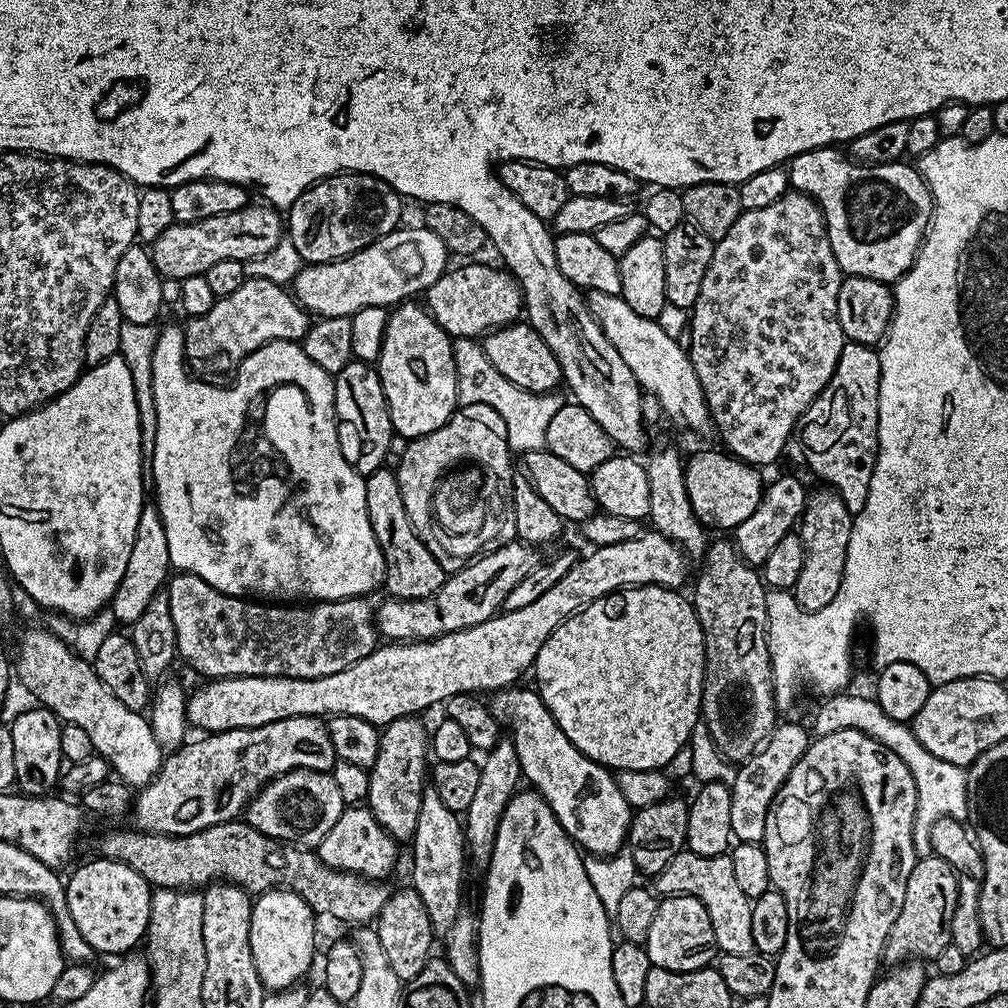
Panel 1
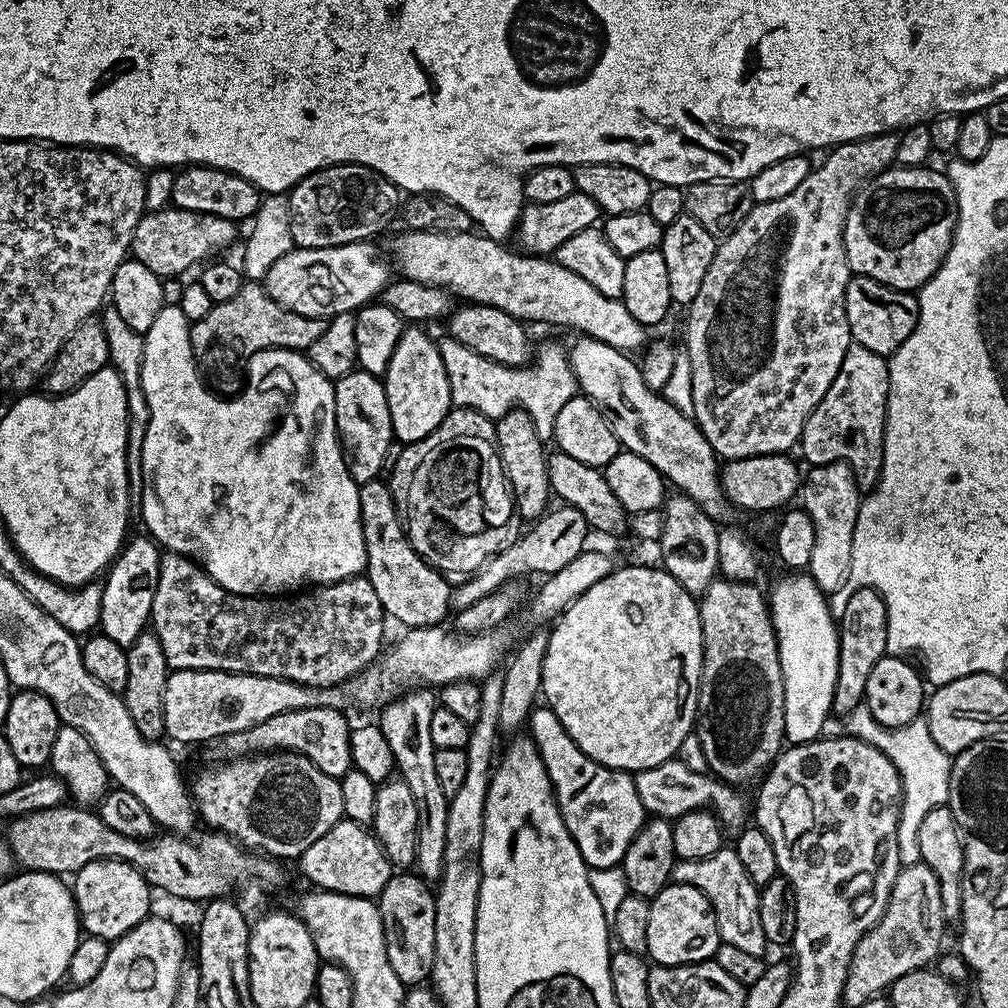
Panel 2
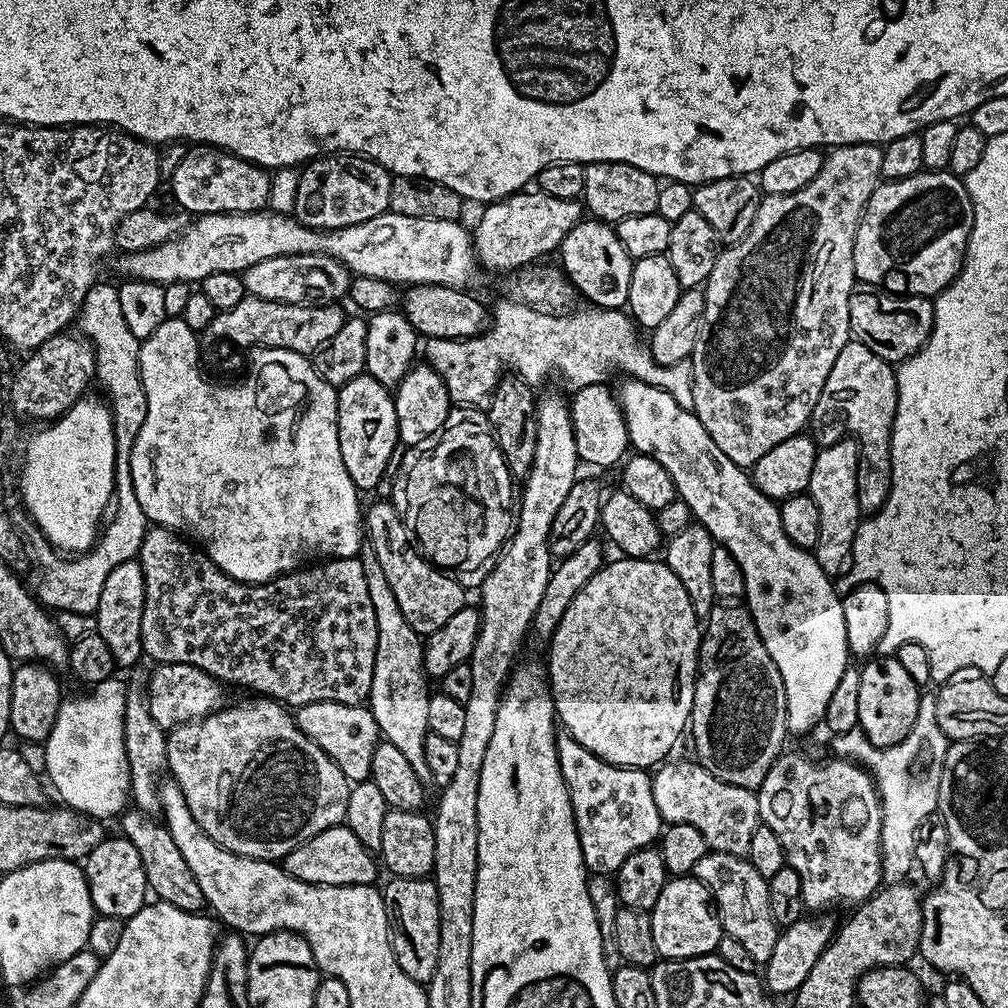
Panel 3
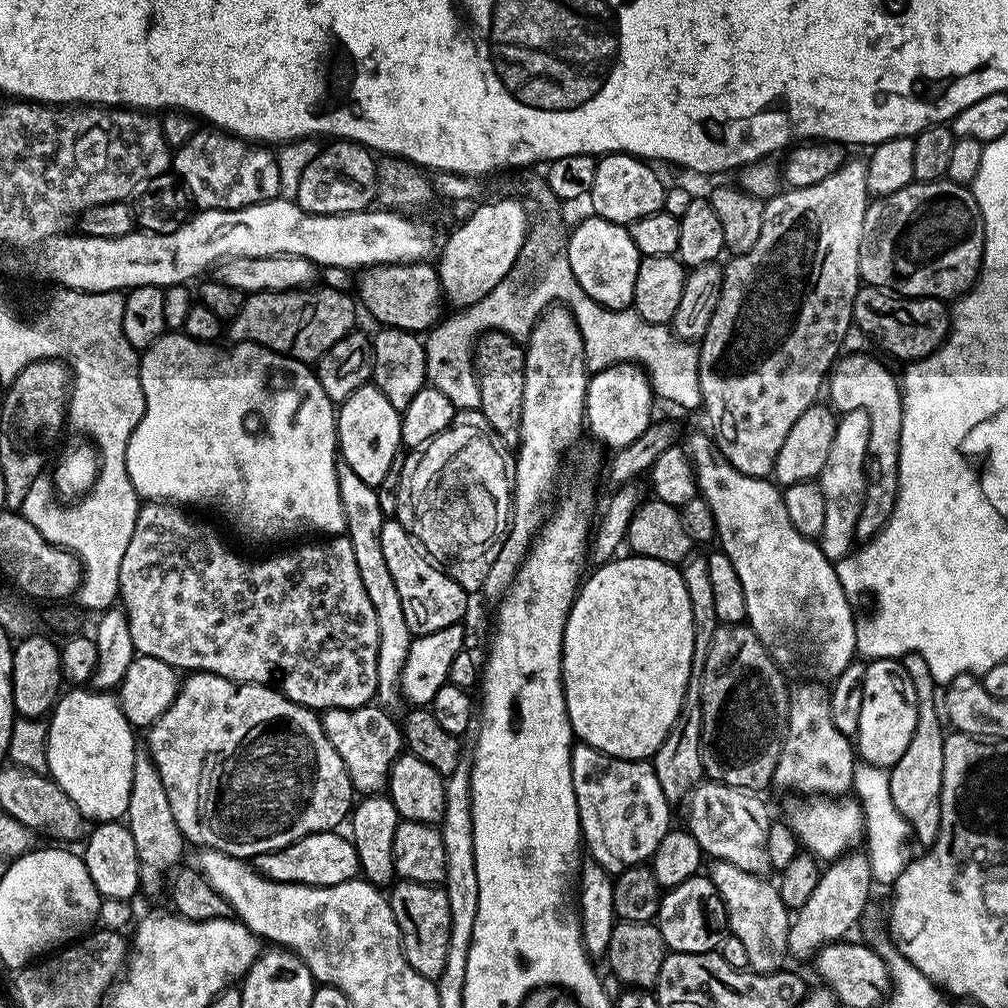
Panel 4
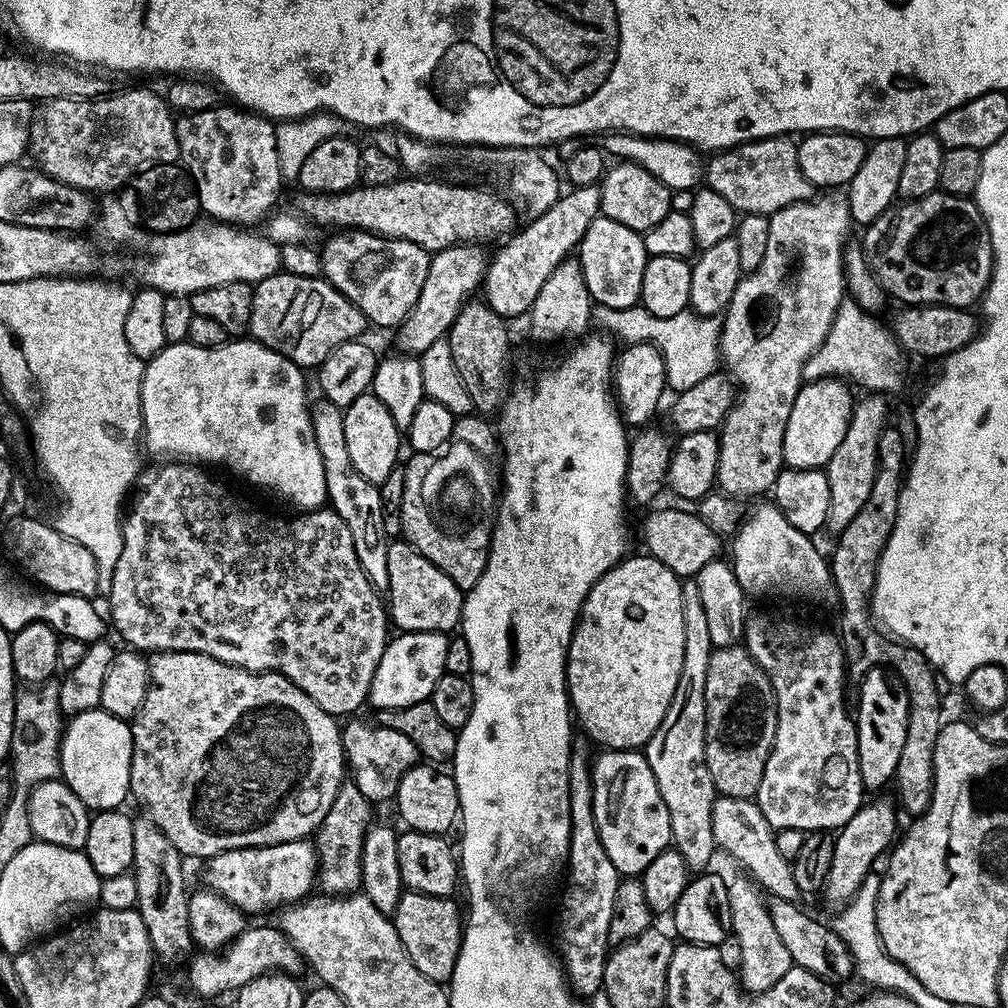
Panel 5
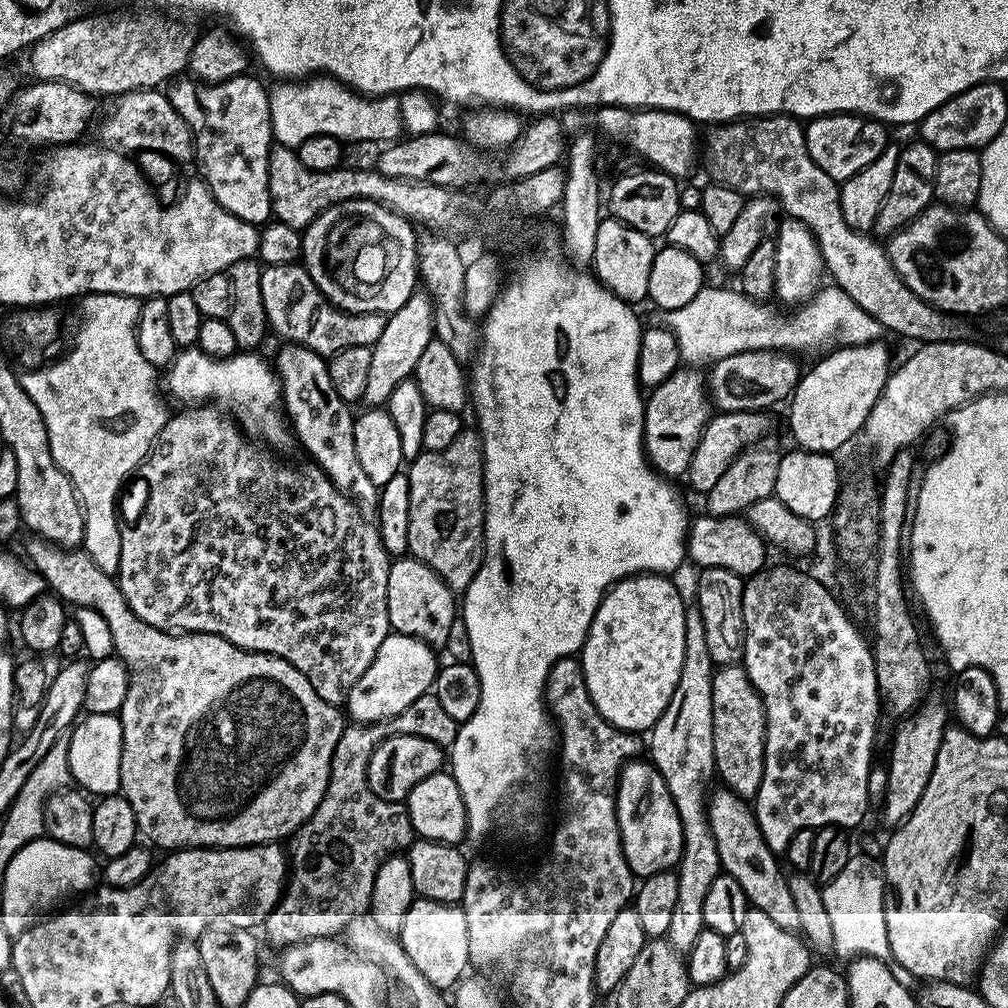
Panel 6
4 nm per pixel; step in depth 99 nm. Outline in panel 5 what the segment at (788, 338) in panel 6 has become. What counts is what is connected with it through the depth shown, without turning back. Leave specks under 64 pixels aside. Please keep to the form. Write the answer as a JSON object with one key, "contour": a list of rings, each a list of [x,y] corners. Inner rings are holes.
{"contour":[[[844,299],[822,346],[808,359],[807,375],[812,378],[850,376],[864,390],[871,390],[876,394],[898,391],[904,384],[904,375],[908,372],[909,357],[891,331],[885,325],[883,328],[876,319],[873,313],[865,312],[852,299]],[[643,306],[634,308],[597,307],[595,319],[601,320],[609,333],[617,332],[624,339],[625,345],[655,344],[666,362],[668,388],[679,394],[690,390],[690,386],[698,386],[702,378],[713,375],[717,371],[720,360],[720,326],[716,316],[699,316],[692,310],[674,314],[670,318],[658,318],[650,314]],[[612,331],[612,332],[611,332]],[[717,364],[717,368],[716,368]]]}

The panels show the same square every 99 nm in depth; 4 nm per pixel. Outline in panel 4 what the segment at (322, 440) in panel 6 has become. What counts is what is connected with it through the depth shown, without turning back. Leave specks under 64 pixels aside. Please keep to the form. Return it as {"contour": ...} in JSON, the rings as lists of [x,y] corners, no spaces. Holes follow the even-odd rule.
{"contour":[[[337,463],[338,494],[342,498],[344,526],[348,541],[354,546],[354,559],[358,561],[358,574],[362,574],[362,586],[366,586],[366,594],[370,594],[370,606],[374,606],[374,614],[378,614],[378,686],[379,699],[400,700],[400,675],[402,666],[406,666],[406,658],[410,654],[413,634],[410,626],[406,626],[406,614],[402,614],[402,598],[398,598],[398,586],[394,586],[394,578],[390,578],[390,570],[386,567],[386,557],[382,554],[382,526],[385,522],[384,511],[380,509],[378,491],[373,485],[362,482],[350,466]]]}

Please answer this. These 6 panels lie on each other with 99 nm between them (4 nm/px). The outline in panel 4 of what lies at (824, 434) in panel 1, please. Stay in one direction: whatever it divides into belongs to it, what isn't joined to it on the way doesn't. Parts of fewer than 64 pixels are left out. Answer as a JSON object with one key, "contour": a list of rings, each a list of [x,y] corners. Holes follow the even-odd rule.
{"contour":[[[853,352],[851,354],[844,354],[837,359],[834,365],[834,371],[831,373],[830,379],[826,384],[826,396],[828,396],[832,401],[830,401],[831,407],[836,410],[847,410],[850,408],[863,408],[867,412],[868,417],[870,418],[870,442],[868,443],[868,462],[866,465],[866,475],[868,481],[866,482],[866,496],[862,502],[862,514],[858,514],[858,526],[856,527],[856,539],[860,542],[867,542],[876,536],[884,529],[886,522],[890,518],[890,514],[894,510],[896,505],[896,499],[898,498],[898,486],[900,485],[900,471],[898,470],[898,462],[900,461],[900,435],[902,434],[902,384],[898,379],[897,373],[896,376],[883,364],[880,360],[875,360],[874,357],[868,356],[864,352]]]}

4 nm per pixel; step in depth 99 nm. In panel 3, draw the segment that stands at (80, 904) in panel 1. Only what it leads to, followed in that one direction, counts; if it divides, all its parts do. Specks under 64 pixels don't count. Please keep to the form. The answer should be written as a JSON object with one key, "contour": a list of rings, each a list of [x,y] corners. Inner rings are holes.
{"contour":[[[109,835],[83,861],[84,877],[88,880],[88,889],[93,909],[101,916],[113,916],[121,922],[133,916],[139,908],[144,907],[150,892],[150,882],[144,873],[142,858],[138,858],[138,850],[123,835]]]}

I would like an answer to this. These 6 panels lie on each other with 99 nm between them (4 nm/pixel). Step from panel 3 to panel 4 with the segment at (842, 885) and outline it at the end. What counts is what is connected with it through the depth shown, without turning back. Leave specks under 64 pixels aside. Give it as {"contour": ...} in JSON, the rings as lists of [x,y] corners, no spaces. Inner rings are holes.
{"contour":[[[851,795],[805,796],[796,798],[788,808],[786,822],[792,827],[799,847],[811,854],[817,861],[831,862],[851,853],[856,843],[861,843],[865,835],[863,810],[860,803]]]}

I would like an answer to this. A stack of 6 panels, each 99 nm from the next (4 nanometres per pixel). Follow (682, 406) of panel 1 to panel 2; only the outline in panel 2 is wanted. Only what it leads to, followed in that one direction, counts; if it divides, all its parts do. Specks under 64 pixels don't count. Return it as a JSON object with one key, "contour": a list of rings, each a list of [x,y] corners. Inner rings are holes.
{"contour":[[[404,230],[404,233],[392,244],[392,250],[398,258],[400,268],[405,277],[423,284],[453,280],[460,284],[463,280],[472,280],[461,290],[461,301],[474,304],[494,306],[498,310],[506,310],[513,318],[521,322],[537,320],[540,324],[557,324],[560,328],[573,328],[573,333],[593,336],[598,342],[609,344],[620,352],[635,353],[635,348],[643,349],[645,325],[636,321],[634,314],[626,310],[623,299],[606,298],[606,294],[594,290],[586,278],[574,274],[574,270],[566,270],[554,258],[545,258],[540,254],[521,254],[504,248],[501,241],[491,240],[488,236],[470,232],[418,232]]]}

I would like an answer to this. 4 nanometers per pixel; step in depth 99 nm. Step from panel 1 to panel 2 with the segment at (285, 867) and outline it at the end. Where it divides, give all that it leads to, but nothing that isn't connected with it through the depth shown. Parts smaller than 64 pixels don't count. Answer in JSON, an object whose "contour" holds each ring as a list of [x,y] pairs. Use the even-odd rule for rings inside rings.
{"contour":[[[61,806],[15,817],[6,833],[13,861],[21,869],[33,872],[75,874],[95,860],[125,860],[131,868],[138,869],[153,889],[161,888],[166,895],[177,896],[180,900],[199,902],[227,897],[231,893],[228,891],[239,884],[280,888],[288,880],[279,859],[246,850],[244,845],[237,844],[222,832],[204,830],[201,836],[160,834],[164,836],[155,838],[127,836],[106,826],[95,811],[88,811],[92,810],[84,806]]]}

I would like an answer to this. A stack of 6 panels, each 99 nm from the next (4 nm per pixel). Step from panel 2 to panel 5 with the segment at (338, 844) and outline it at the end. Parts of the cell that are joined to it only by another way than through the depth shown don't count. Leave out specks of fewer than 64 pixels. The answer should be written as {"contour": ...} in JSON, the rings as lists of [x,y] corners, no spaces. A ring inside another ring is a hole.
{"contour":[[[307,839],[294,842],[271,844],[265,848],[239,848],[223,852],[211,857],[207,861],[208,869],[204,872],[204,880],[209,889],[226,898],[234,906],[238,906],[245,914],[264,912],[267,908],[279,909],[281,905],[287,906],[303,901],[313,891],[318,880],[318,861],[315,847]]]}

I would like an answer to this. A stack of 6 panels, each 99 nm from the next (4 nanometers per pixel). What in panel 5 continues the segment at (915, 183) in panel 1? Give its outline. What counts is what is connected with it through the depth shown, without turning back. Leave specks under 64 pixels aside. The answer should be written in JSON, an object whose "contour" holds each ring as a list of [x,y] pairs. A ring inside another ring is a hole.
{"contour":[[[937,190],[920,200],[905,199],[903,203],[900,209],[883,212],[874,223],[863,229],[862,251],[870,258],[872,271],[885,289],[896,291],[897,298],[904,300],[900,302],[905,305],[945,304],[951,308],[971,309],[972,303],[983,297],[992,280],[992,244],[975,199]]]}

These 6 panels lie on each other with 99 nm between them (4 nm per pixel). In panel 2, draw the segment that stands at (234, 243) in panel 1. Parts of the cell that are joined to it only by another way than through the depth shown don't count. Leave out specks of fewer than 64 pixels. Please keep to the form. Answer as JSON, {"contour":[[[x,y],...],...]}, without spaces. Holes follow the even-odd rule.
{"contour":[[[175,206],[145,211],[138,226],[134,226],[130,256],[131,259],[142,262],[142,266],[154,270],[154,274],[161,278],[180,278],[184,276],[183,272],[203,265],[209,258],[220,254],[215,252],[220,252],[227,244],[234,243],[236,228],[238,224],[235,220],[227,220],[205,212],[182,210]]]}

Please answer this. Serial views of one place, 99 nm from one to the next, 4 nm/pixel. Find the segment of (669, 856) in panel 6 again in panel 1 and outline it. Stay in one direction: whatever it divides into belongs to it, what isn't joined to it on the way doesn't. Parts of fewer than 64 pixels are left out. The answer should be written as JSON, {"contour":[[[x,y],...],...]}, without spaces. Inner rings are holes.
{"contour":[[[513,686],[493,695],[490,707],[493,712],[503,714],[507,708],[508,720],[512,723],[510,738],[518,754],[520,770],[525,781],[550,806],[554,818],[566,830],[566,834],[585,853],[594,856],[612,856],[625,847],[628,827],[634,809],[622,798],[615,775],[597,760],[584,756],[566,738],[562,726],[540,701],[539,692],[531,687]]]}

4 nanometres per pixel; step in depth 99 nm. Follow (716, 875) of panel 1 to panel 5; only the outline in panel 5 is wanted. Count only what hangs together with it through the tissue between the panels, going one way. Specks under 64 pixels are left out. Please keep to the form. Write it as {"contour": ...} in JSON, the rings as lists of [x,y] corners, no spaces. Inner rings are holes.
{"contour":[[[740,875],[742,876],[737,880],[728,880],[732,935],[738,938],[738,946],[742,946],[742,966],[738,970],[738,976],[749,993],[771,993],[779,985],[782,974],[786,974],[786,970],[794,965],[790,950],[786,950],[782,938],[778,938],[778,930],[774,930],[774,918],[768,913],[769,901],[759,883],[747,875]]]}

